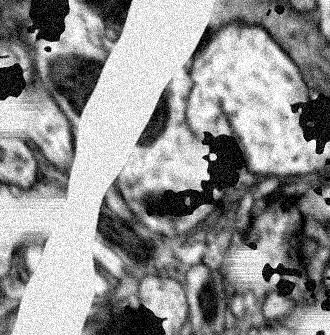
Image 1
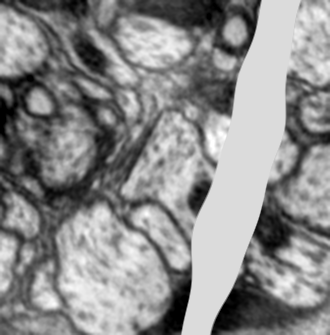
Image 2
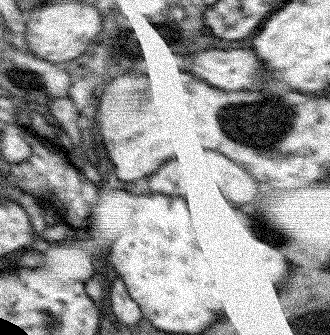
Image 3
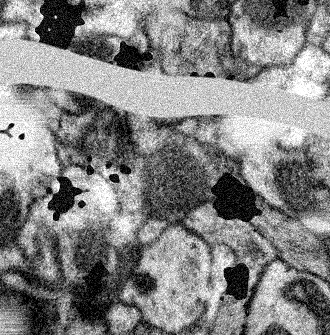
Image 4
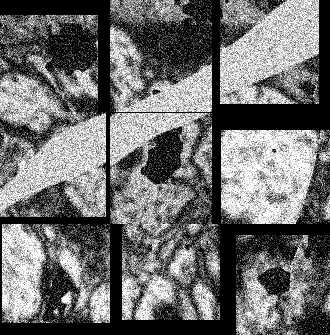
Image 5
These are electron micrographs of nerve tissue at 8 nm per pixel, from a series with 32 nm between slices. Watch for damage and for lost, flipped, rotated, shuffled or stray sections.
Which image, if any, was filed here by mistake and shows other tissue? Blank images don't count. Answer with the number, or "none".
4

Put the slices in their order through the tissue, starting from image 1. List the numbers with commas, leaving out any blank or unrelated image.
1, 3, 2, 5

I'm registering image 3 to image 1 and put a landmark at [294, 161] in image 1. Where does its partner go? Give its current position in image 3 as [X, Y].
[129, 242]

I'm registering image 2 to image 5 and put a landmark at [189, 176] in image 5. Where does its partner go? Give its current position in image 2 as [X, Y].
[133, 212]

